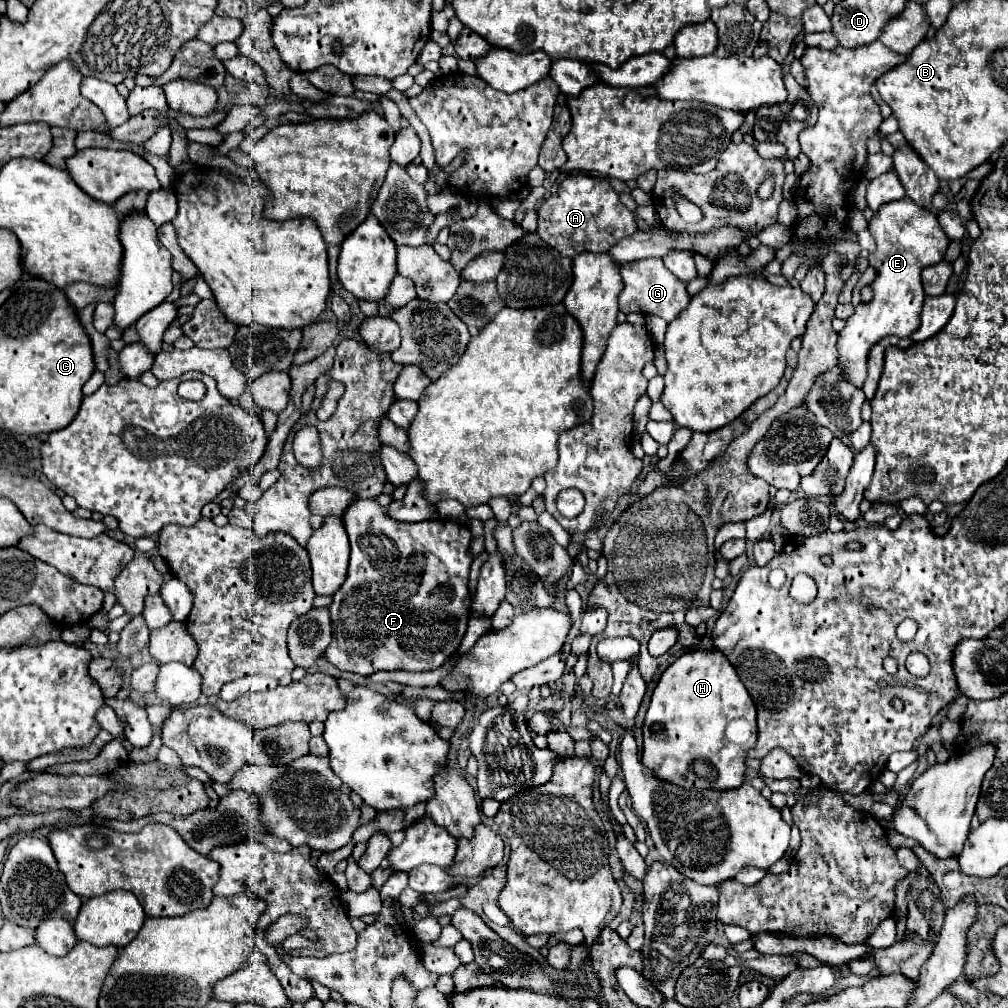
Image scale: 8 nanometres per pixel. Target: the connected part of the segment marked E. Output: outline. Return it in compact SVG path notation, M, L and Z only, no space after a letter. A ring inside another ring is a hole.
M908 198L884 204L884 208L880 208L880 212L870 220L868 230L878 244L876 252L868 256L870 266L876 270L876 280L872 282L874 298L870 304L856 306L838 338L838 366L842 368L844 380L852 382L854 388L864 386L868 354L876 342L884 336L910 338L920 326L920 308L926 296L920 284L920 272L926 266L944 260L944 252L950 242L948 236L944 236L936 214L926 208L916 208Z

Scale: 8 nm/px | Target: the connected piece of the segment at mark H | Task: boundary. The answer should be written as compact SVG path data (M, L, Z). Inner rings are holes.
M690 650L682 654L674 664L670 664L664 674L660 676L650 708L646 712L644 720L644 746L642 746L642 762L648 768L654 768L656 776L662 780L668 780L672 784L684 786L684 788L712 788L712 790L728 790L738 788L744 782L744 770L746 770L746 752L756 742L756 706L746 690L746 686L740 682L734 666L728 662L728 658L718 650ZM744 718L754 728L752 736L746 744L732 744L726 740L726 726L730 720Z

